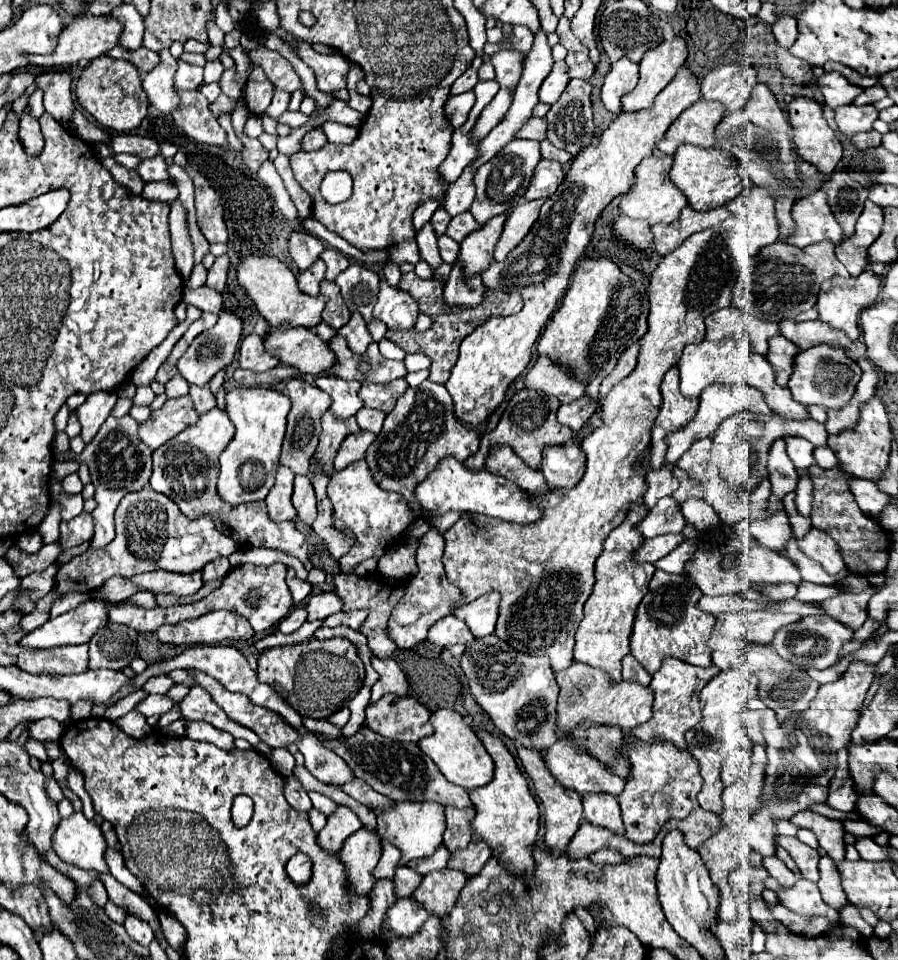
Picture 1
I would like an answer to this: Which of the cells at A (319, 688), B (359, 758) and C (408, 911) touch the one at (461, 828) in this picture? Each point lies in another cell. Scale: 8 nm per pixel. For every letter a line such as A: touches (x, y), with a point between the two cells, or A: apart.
A: apart
B: touches (458, 807)
C: apart

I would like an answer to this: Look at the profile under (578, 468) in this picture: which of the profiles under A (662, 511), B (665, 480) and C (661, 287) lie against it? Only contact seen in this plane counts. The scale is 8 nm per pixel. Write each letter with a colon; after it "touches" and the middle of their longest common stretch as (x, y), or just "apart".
A: apart
B: apart
C: touches (584, 471)

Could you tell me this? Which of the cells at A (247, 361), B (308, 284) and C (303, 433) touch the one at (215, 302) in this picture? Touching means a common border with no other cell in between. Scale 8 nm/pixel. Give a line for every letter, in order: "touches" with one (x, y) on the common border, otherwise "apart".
A: apart
B: apart
C: apart

